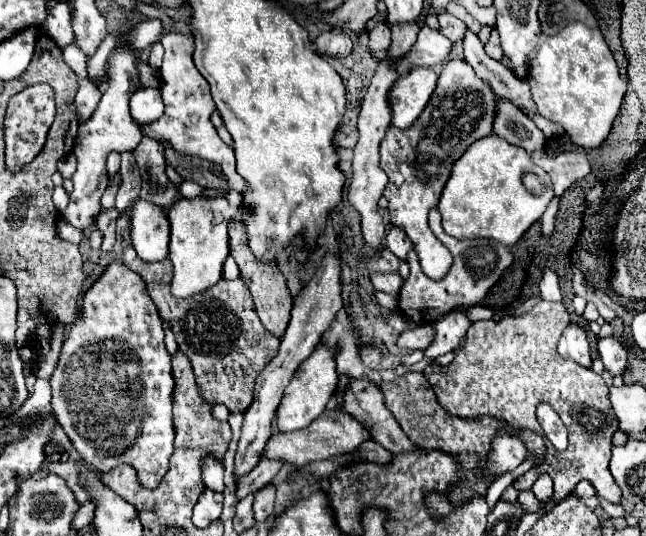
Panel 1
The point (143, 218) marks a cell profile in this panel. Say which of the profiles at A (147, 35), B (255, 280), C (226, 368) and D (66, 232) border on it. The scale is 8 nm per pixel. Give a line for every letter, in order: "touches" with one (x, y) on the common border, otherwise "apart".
A: apart
B: apart
C: touches (144, 259)
D: apart

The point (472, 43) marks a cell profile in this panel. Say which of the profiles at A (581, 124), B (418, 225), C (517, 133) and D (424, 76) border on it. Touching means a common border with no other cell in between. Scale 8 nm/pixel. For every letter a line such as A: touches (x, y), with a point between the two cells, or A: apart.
A: touches (532, 97)
B: touches (480, 77)
C: touches (514, 104)
D: apart

